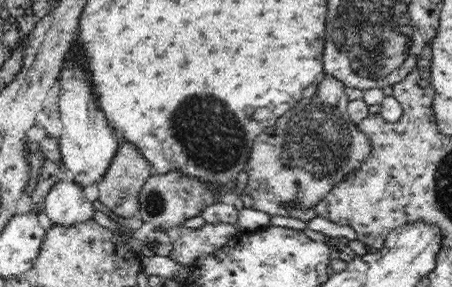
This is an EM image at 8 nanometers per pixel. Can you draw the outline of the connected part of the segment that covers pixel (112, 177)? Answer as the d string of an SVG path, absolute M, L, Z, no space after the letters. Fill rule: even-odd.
M120 142L117 156L113 159L107 174L98 182L99 200L104 207L110 209L116 216L124 219L134 217L139 211L140 194L146 180L150 176L150 164L138 153L138 149L130 144Z

